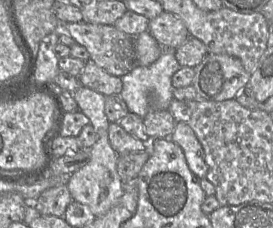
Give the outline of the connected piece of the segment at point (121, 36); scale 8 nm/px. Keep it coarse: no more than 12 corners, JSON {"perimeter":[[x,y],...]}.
{"perimeter":[[62,24],[90,60],[122,77],[135,37],[114,25]]}

